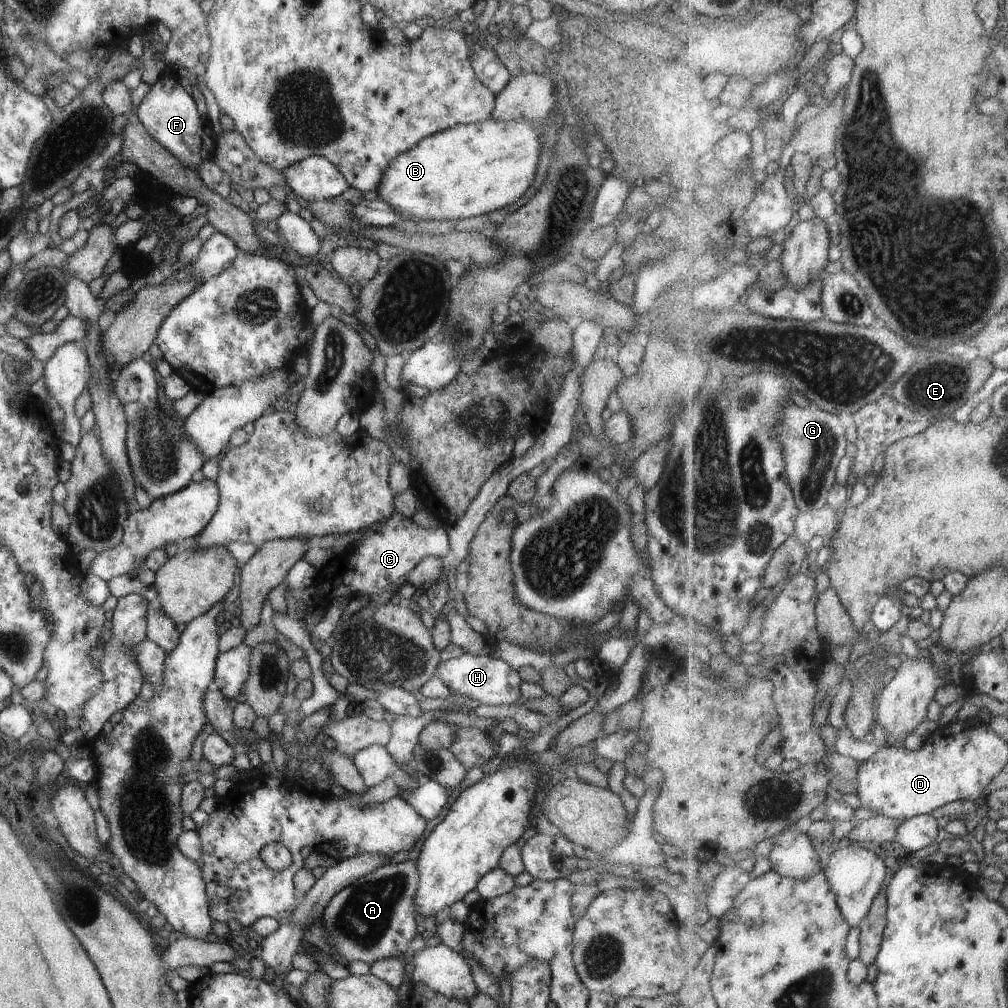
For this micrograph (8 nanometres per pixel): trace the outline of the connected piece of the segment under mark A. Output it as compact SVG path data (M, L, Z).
M407 859L400 863L385 863L384 865L377 867L375 870L372 870L370 873L367 873L366 875L359 877L357 880L354 880L353 882L351 882L351 884L348 884L341 890L338 890L329 899L327 906L322 910L321 924L323 925L323 928L326 930L326 939L328 940L328 945L332 948L332 952L333 948L335 948L335 954L337 954L337 956L341 958L341 960L345 960L345 962L351 962L352 960L361 960L367 964L370 964L370 962L385 957L396 956L403 958L402 954L405 954L409 942L413 938L413 935L416 934L414 919L414 915L416 914L416 908L412 903L412 898L415 894L415 891L417 890L416 886L418 883L418 870L416 869L415 862L416 860L412 861Z

